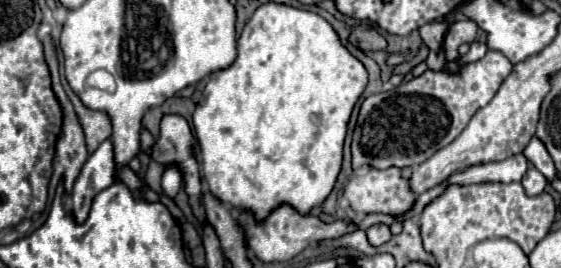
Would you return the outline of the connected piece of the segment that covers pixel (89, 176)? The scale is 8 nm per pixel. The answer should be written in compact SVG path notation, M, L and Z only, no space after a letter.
M105 140L89 156L73 186L73 216L77 216L77 220L85 220L85 216L89 214L89 200L93 200L93 196L101 192L101 188L109 188L109 184L117 180L127 180L127 186L133 190L141 186L139 178L129 166L117 166L113 156L113 142Z

